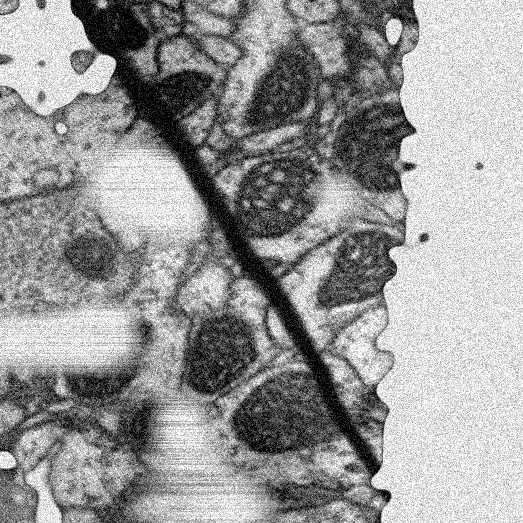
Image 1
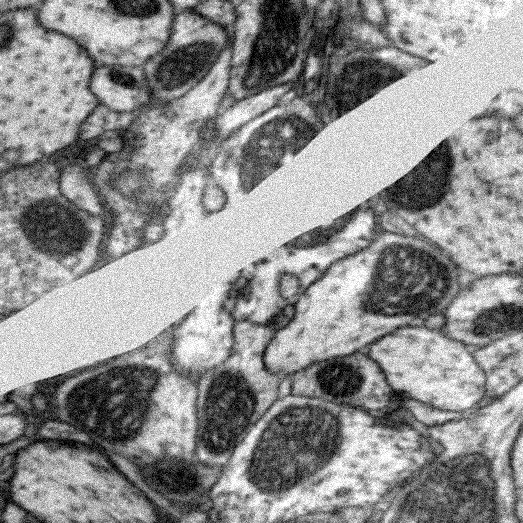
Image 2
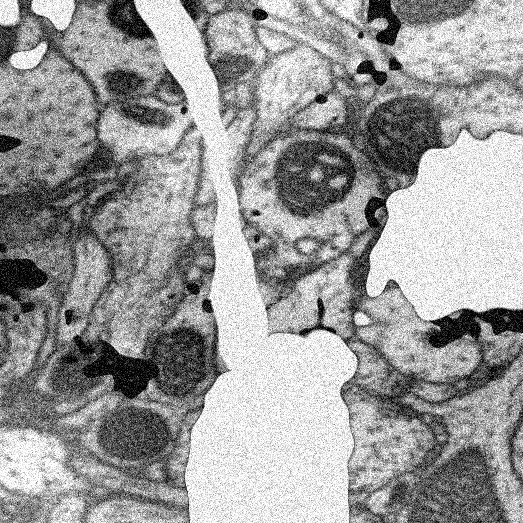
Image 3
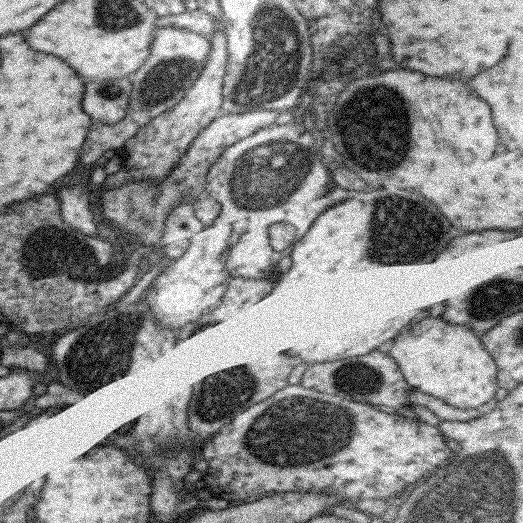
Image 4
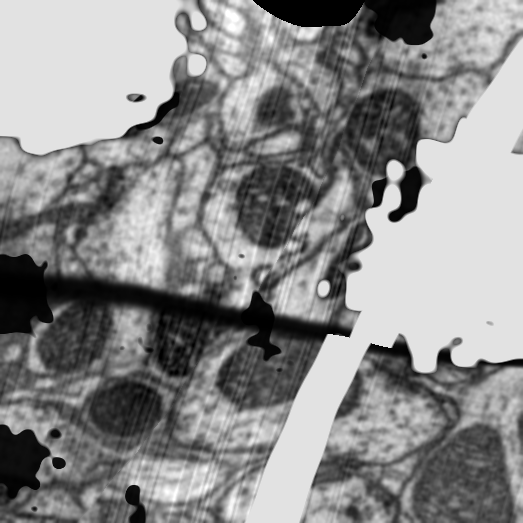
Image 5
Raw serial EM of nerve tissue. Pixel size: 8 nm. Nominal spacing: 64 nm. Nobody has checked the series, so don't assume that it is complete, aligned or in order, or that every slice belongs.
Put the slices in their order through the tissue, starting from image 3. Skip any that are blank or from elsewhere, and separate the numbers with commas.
3, 5, 1, 2, 4

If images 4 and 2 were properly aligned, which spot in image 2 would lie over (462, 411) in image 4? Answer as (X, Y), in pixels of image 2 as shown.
(449, 416)

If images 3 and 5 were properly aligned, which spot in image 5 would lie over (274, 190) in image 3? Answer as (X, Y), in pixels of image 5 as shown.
(238, 212)

